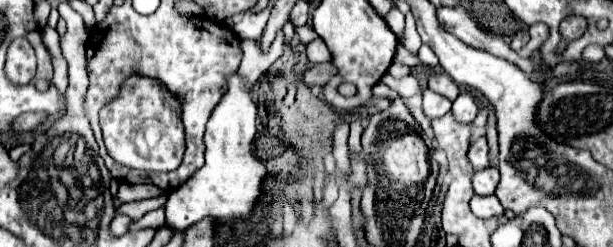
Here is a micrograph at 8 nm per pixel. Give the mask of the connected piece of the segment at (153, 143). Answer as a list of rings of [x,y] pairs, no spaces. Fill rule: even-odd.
[[[141,74],[125,78],[125,84],[121,84],[113,102],[101,108],[99,122],[107,152],[119,164],[153,172],[171,172],[179,168],[185,152],[181,104],[175,94],[157,82],[157,78],[145,78]]]

